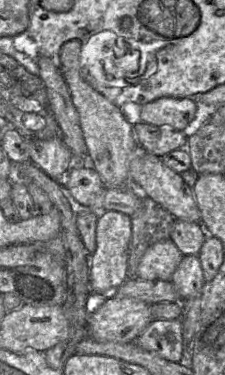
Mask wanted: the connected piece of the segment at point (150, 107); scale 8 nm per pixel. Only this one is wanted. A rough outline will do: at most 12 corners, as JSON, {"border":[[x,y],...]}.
{"border":[[162,97],[141,105],[143,123],[189,132],[190,98]]}

